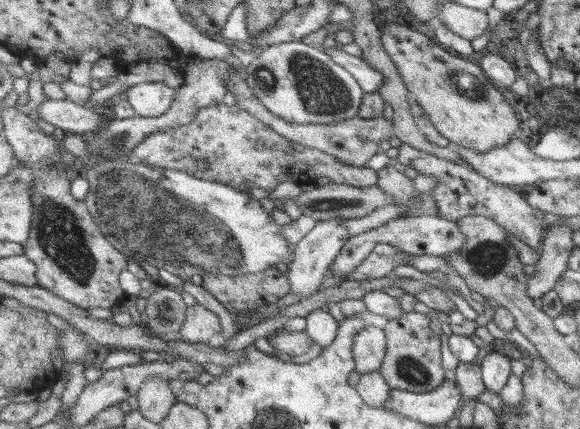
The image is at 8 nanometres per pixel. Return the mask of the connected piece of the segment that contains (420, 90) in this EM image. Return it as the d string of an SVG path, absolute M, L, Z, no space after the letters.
M386 20L385 27L383 27L382 32L382 45L384 46L385 52L394 60L393 64L395 64L395 68L397 68L397 72L399 72L399 76L401 76L401 80L403 80L403 84L405 84L405 88L407 88L407 92L411 94L411 96L415 96L417 99L418 105L423 108L423 110L427 113L428 119L431 121L431 124L445 137L448 138L451 144L459 144L464 146L465 148L470 148L475 152L489 152L494 146L503 146L507 144L512 135L523 134L525 131L525 126L523 120L520 116L515 114L515 111L511 108L511 105L507 103L503 94L496 90L493 82L487 79L487 76L483 73L480 66L477 64L473 64L473 62L468 61L464 56L459 56L458 54L452 53L448 49L444 49L440 44L427 37L425 34L417 31L410 25L405 25L403 21L399 23L393 24Z

